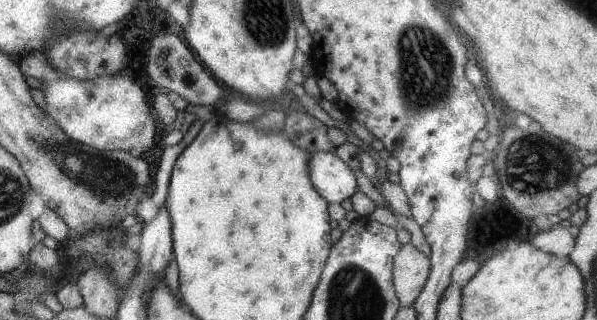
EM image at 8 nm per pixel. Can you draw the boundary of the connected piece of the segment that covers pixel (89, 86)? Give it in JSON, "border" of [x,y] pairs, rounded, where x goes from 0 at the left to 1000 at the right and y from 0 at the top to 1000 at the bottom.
{"border":[[[65,163],[40,172],[30,200],[39,231],[65,247],[79,322],[77,359],[95,381],[116,438],[162,472],[218,475],[231,450],[240,450],[241,472],[253,463],[261,388],[250,356],[251,291],[229,269],[216,231],[129,247],[92,219],[77,169]]]}

